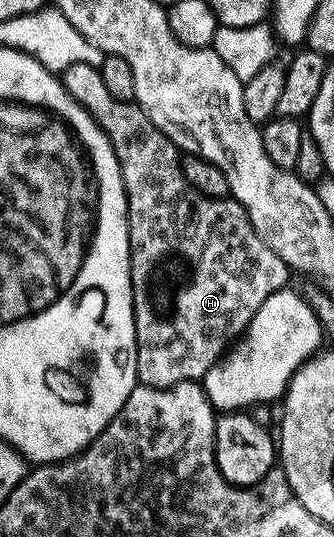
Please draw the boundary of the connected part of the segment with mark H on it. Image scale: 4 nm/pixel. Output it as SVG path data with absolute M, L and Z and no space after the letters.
M78 63L61 73L63 88L97 121L109 137L123 174L127 194L127 228L131 254L131 296L135 310L137 373L144 387L172 387L202 380L203 374L222 359L233 341L246 331L249 321L273 293L288 286L289 268L253 229L246 209L230 197L210 199L197 193L181 173L180 148L149 121L138 103L117 101L101 81L98 67Z

